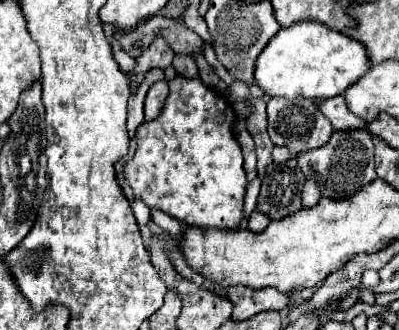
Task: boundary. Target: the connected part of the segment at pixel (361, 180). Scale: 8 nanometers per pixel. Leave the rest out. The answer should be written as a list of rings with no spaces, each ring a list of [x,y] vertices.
[[[335,130],[325,146],[301,152],[297,156],[297,162],[307,178],[317,178],[321,194],[327,198],[349,196],[353,194],[353,190],[359,190],[361,186],[377,178],[373,166],[373,142],[371,134],[365,130],[345,130],[345,132]]]

